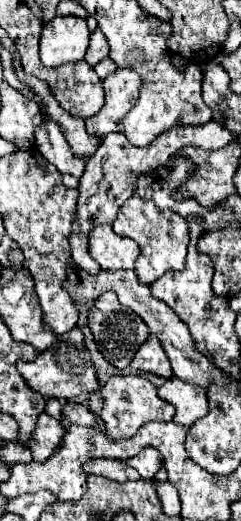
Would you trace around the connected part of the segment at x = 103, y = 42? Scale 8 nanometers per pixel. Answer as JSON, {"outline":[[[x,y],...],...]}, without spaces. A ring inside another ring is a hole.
{"outline":[[[97,28],[93,34],[91,34],[91,42],[89,42],[89,48],[87,48],[87,56],[85,56],[85,62],[89,66],[95,66],[97,62],[101,62],[103,58],[109,56],[109,44],[107,44],[107,38],[103,36],[103,32]]]}

